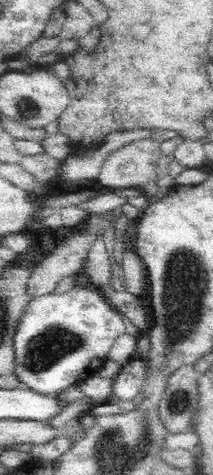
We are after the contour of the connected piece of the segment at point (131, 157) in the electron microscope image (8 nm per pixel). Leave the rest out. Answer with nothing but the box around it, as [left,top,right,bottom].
[96,138,160,190]

